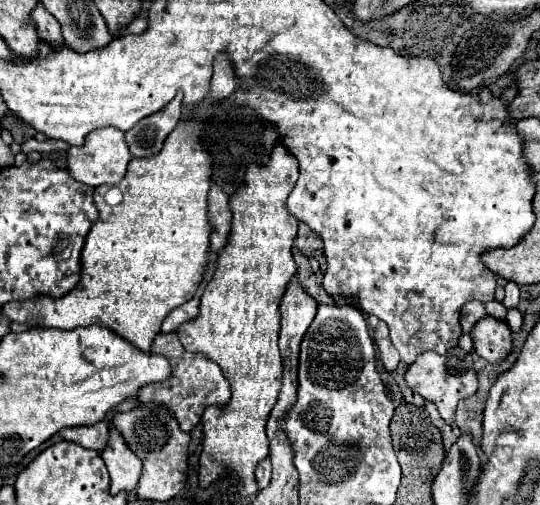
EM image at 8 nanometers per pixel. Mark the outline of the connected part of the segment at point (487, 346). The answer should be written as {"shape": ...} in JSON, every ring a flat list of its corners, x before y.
{"shape":[[490,315,478,321,470,335,474,341,474,351,492,365,498,365,500,361,504,361,512,351,510,327,504,321,498,321]]}

